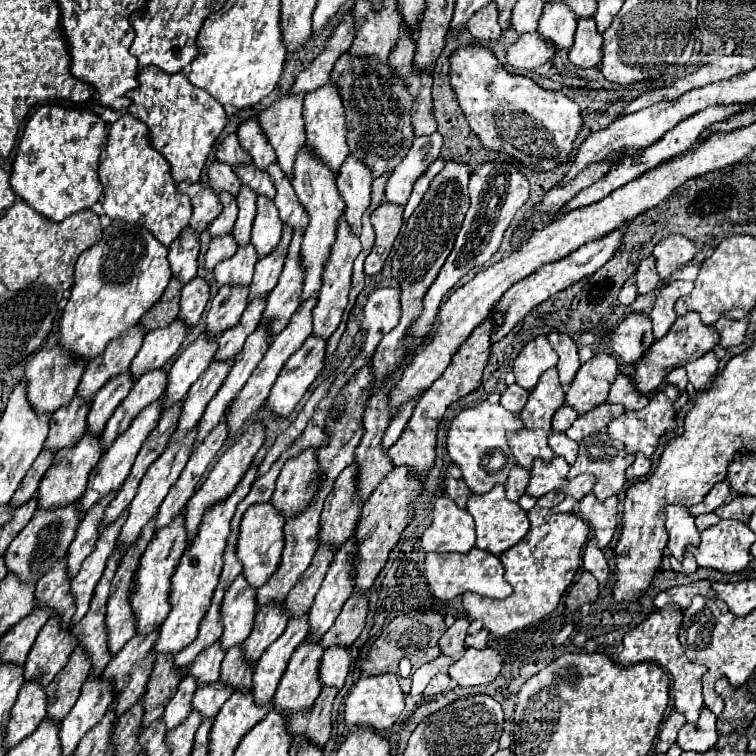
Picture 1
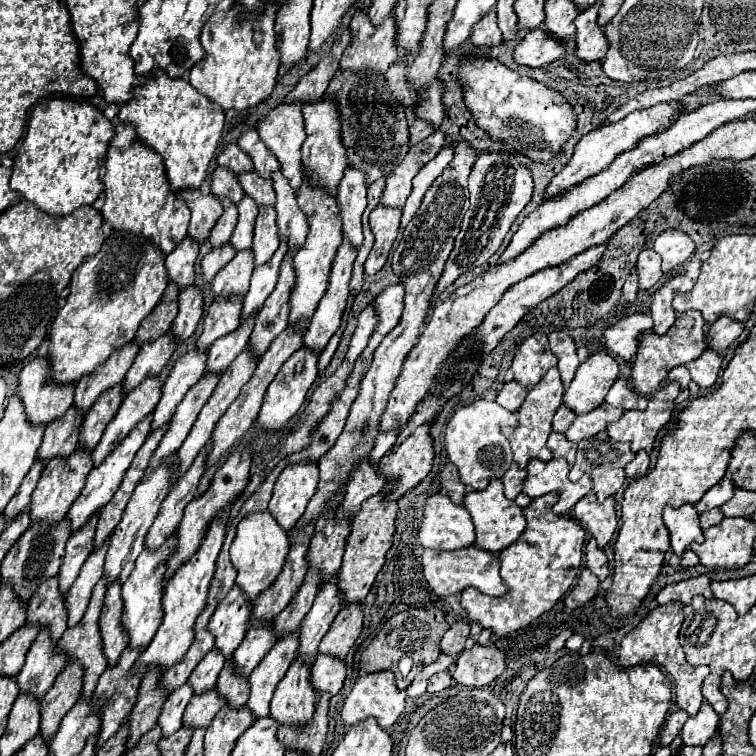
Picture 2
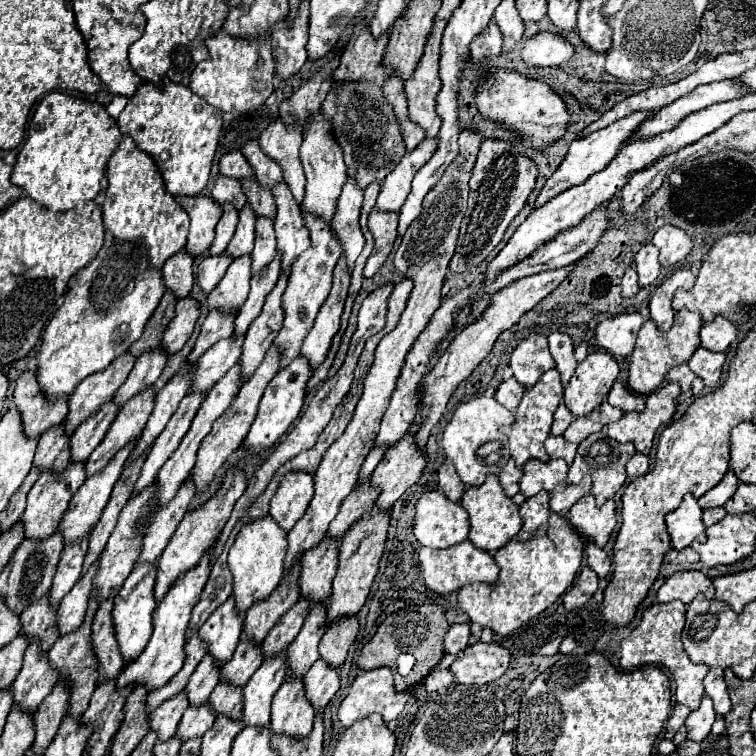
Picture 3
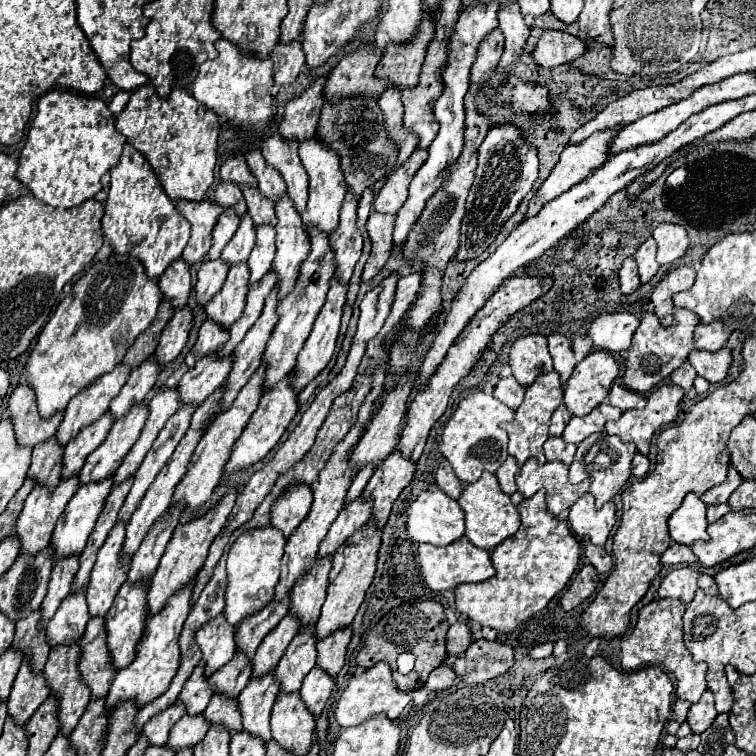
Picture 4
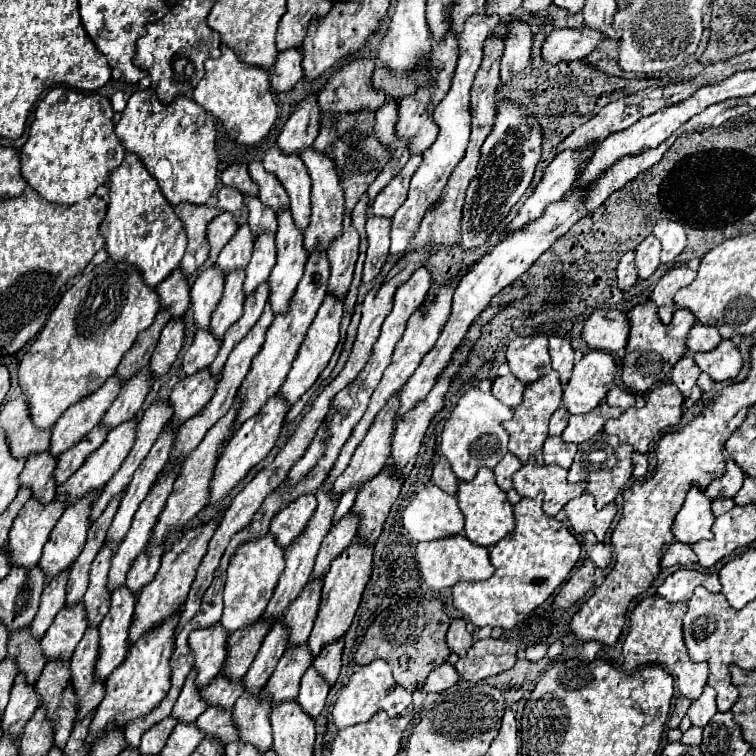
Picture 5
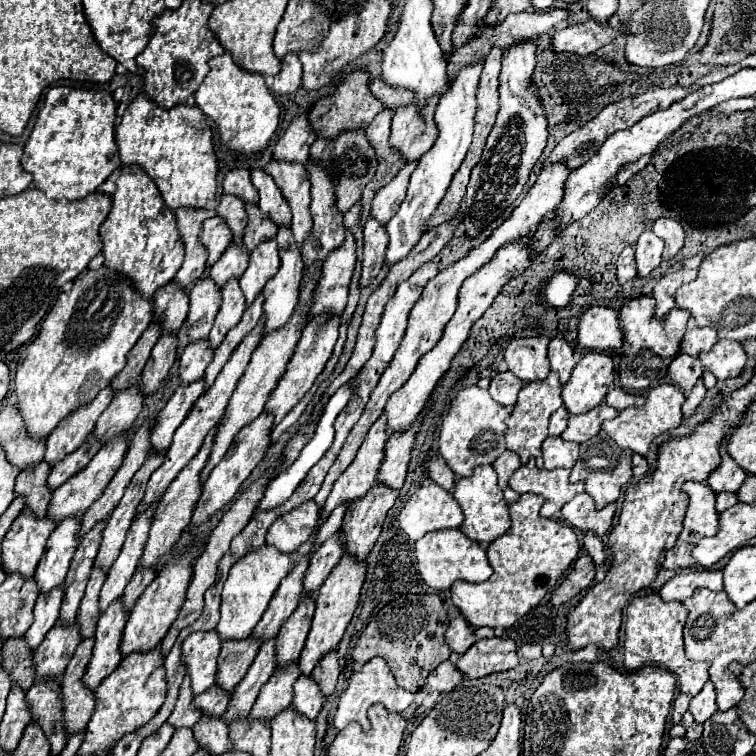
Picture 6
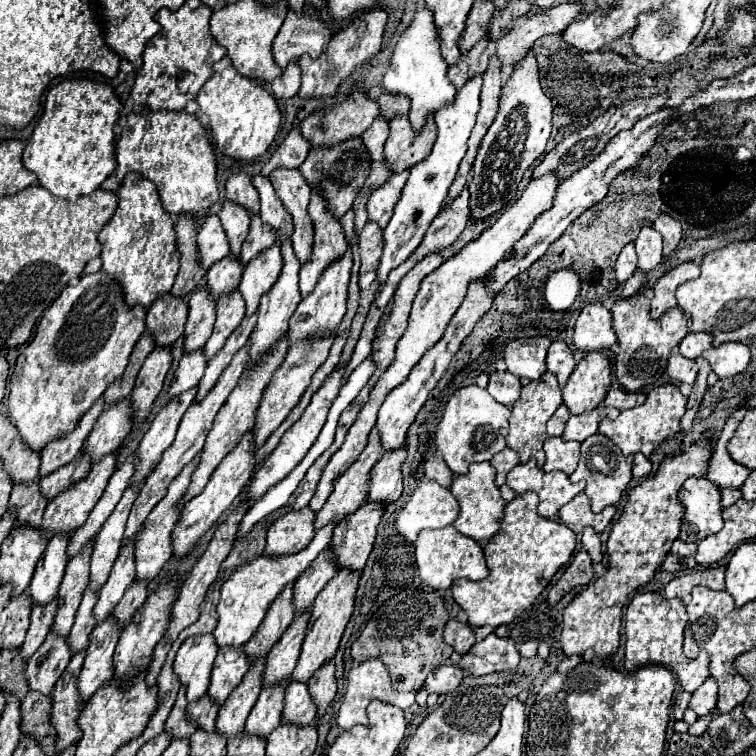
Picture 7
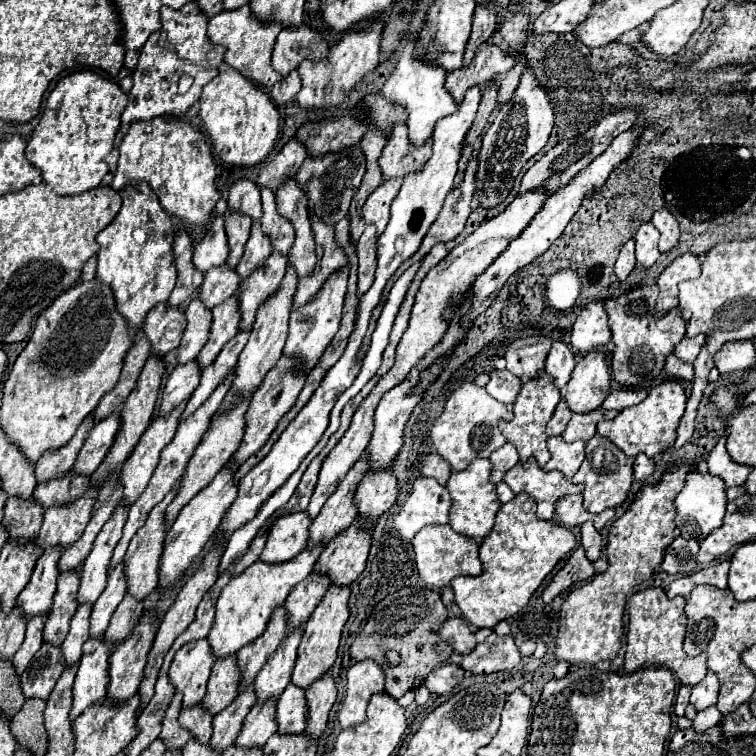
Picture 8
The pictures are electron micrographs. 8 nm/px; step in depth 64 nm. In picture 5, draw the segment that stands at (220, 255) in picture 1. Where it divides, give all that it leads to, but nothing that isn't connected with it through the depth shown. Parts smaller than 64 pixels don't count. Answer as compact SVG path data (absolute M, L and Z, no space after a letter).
M216 264L198 274L192 286L192 310L198 330L210 326L210 316L222 296L224 278L226 278L224 272L216 272Z

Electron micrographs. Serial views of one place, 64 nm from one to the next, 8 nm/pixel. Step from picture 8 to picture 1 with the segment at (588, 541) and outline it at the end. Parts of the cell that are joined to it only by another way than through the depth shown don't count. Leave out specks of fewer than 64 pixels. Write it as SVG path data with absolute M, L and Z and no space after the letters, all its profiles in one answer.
M594 538L586 544L586 550L584 550L584 568L598 580L600 586L606 584L610 568L608 568L608 562L606 562L602 550L596 546Z

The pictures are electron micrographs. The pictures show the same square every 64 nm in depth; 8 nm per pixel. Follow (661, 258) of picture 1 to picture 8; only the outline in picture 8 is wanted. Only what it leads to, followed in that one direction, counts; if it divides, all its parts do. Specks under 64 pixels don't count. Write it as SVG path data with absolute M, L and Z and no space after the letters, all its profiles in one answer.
M662 208L662 210L654 212L652 224L662 234L660 236L660 250L662 252L670 252L678 244L678 238L680 238L680 226L678 226L676 218L666 208Z

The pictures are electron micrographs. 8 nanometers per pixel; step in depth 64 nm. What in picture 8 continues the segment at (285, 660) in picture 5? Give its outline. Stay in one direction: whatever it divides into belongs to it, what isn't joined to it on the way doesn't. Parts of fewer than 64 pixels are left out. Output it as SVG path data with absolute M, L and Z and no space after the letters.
M268 700L268 704L252 706L252 710L244 720L236 744L262 748L272 734L276 734L276 700Z

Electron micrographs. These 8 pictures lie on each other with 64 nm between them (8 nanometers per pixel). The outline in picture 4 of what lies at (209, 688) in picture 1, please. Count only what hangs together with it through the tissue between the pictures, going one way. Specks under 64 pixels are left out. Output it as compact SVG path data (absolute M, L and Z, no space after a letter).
M186 714L172 728L170 738L168 738L168 746L176 752L180 752L182 748L196 746L206 736L208 728L210 728L210 722L204 718L204 714L200 714L200 716L188 716Z

